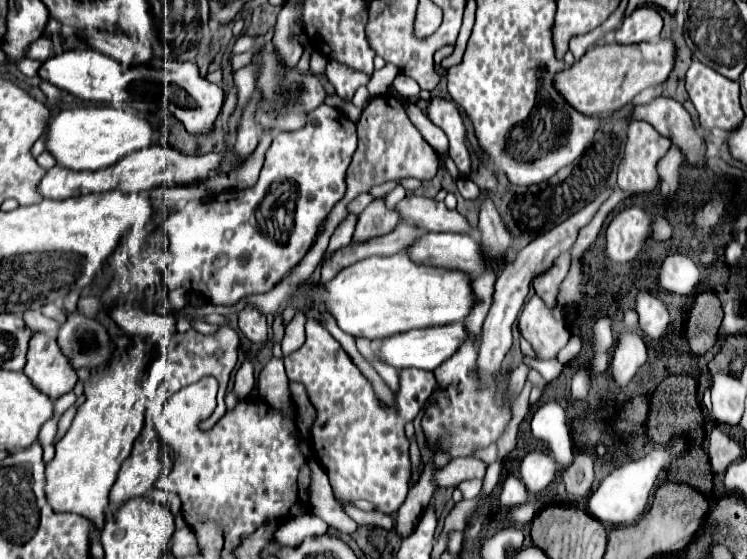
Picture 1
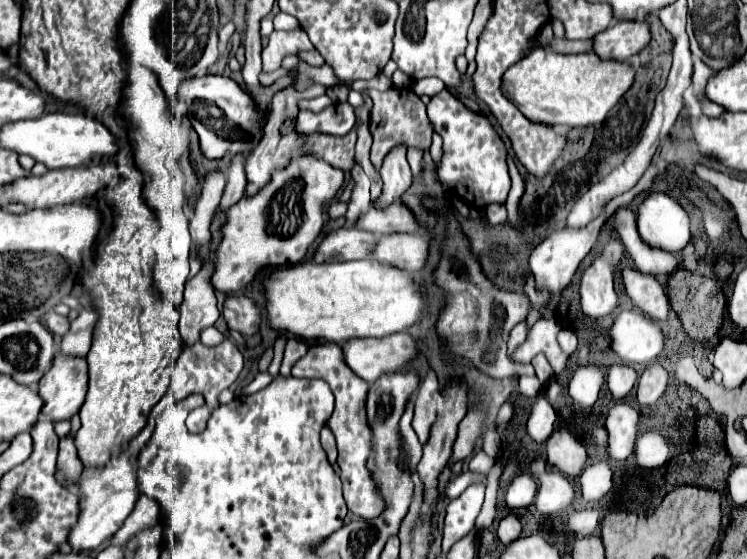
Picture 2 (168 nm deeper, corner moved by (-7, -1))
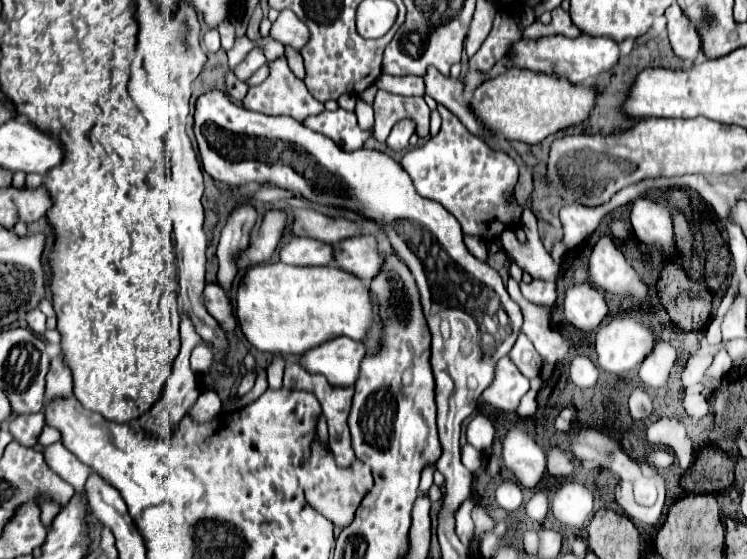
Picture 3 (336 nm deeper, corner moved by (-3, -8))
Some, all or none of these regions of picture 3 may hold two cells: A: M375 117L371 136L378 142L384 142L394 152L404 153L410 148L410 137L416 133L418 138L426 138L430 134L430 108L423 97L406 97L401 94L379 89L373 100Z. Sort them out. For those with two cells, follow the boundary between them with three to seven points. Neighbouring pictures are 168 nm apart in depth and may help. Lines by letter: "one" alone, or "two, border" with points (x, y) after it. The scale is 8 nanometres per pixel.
A: two, border (415, 132), (412, 121), (409, 118), (404, 118), (390, 130), (385, 142)

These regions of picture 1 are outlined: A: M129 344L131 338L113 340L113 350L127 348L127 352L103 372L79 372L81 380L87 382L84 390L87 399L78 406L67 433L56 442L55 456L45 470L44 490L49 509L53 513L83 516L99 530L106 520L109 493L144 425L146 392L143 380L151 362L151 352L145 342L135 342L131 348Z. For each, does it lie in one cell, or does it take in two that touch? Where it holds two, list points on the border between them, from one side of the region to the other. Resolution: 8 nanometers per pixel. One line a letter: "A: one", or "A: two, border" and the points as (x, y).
A: one

